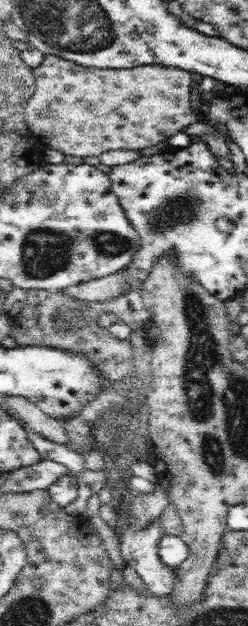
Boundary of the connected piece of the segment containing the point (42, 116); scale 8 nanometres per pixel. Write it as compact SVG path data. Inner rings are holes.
M46 55L44 62L32 69L34 79L36 80L36 90L23 106L25 112L26 124L28 125L29 136L38 140L43 147L48 147L60 151L62 154L72 157L82 157L83 159L88 156L100 157L103 152L110 150L131 150L142 151L145 148L157 146L164 143L171 136L184 129L189 124L200 121L202 118L192 111L192 104L190 103L191 84L193 82L193 74L186 70L181 70L176 67L167 67L162 64L147 64L142 66L135 66L134 68L96 68L82 66L78 63L72 63L54 55Z

